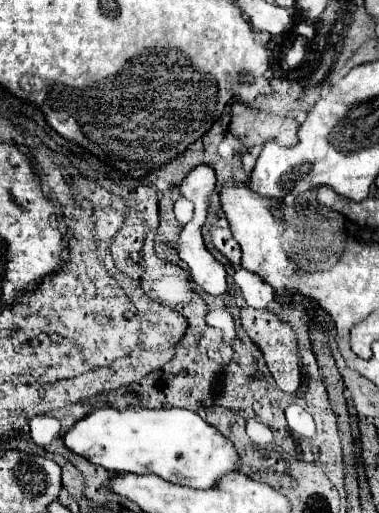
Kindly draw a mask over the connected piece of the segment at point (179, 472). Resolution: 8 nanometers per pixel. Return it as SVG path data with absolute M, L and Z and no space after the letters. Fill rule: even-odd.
M100 407L90 411L84 419L76 421L64 435L64 445L88 459L94 465L100 465L112 473L136 473L136 475L158 475L170 483L210 489L218 479L238 467L238 453L234 445L212 425L200 419L194 411L188 409L126 409L118 411L112 407Z

